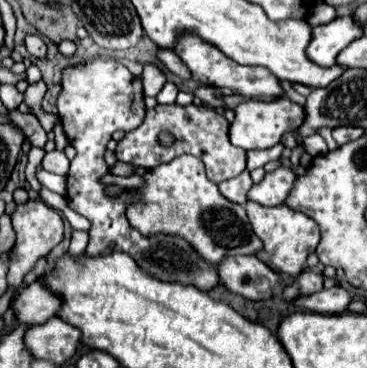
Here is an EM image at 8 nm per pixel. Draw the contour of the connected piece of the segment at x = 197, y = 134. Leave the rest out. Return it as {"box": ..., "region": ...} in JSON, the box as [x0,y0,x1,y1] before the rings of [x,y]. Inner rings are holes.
{"box":[116,103,246,183],"region":[[[176,103],[174,105],[156,105],[154,109],[146,111],[144,123],[140,127],[136,127],[136,131],[126,133],[126,137],[118,143],[116,159],[130,163],[134,167],[152,169],[156,165],[172,161],[174,157],[188,153],[188,155],[194,155],[204,161],[206,175],[212,183],[222,183],[226,179],[240,175],[246,169],[246,151],[242,151],[230,143],[228,127],[230,125],[224,119],[224,115],[216,113],[214,109],[196,107],[196,105],[180,107]],[[160,133],[170,133],[174,137],[174,143],[168,147],[162,145],[158,141]]]}

